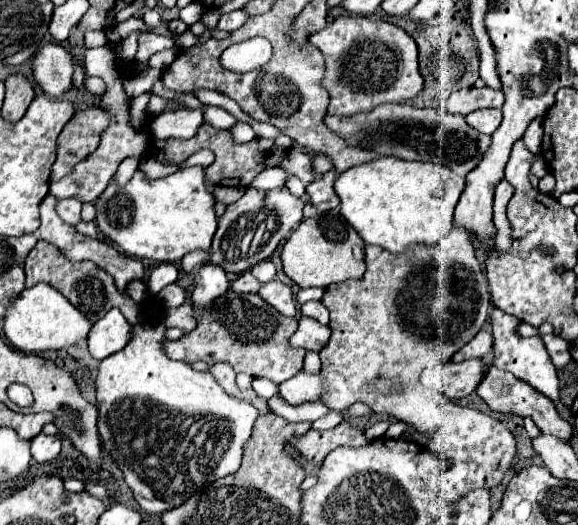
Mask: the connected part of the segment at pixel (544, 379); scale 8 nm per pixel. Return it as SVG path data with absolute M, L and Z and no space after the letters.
M494 308L490 312L490 324L492 324L492 336L494 336L494 364L506 372L512 372L520 380L528 382L532 388L548 396L554 404L560 402L560 378L556 372L556 366L552 364L548 350L542 342L542 338L520 338L514 334L514 328L518 326L518 318L512 314L506 314L500 308Z

